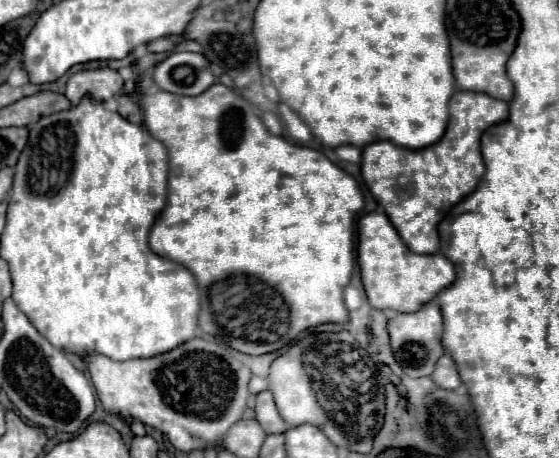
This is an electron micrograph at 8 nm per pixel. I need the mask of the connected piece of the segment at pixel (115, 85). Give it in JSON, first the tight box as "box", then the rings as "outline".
{"box":[68,67,124,105],"outline":[[[108,67],[82,69],[68,79],[68,99],[72,105],[78,105],[78,101],[86,93],[92,93],[94,99],[108,101],[110,97],[120,93],[122,87],[124,87],[124,81],[120,73],[114,69],[108,69]]]}

